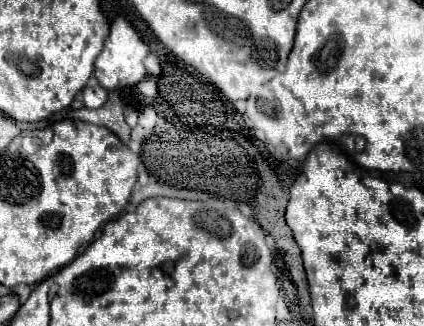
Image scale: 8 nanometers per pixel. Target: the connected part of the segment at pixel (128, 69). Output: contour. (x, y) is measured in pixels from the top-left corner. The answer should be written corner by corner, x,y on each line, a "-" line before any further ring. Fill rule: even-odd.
117,16
111,22
111,34
105,40
105,46
101,54
95,60
95,78
105,90
123,90
139,84
145,78
145,66
143,60
149,56
149,46
141,40
139,32
131,26
131,22
125,16

